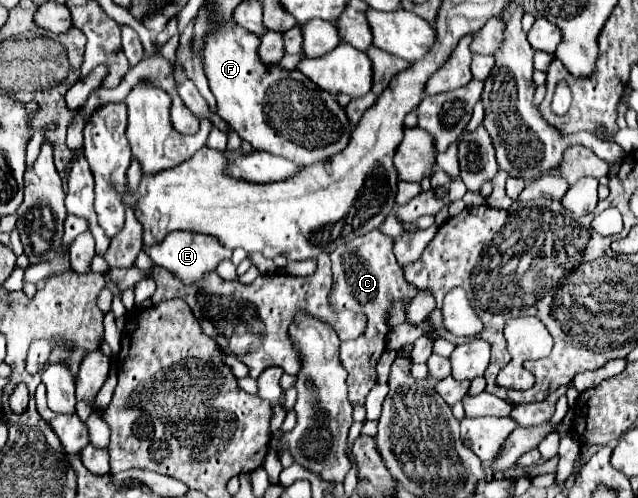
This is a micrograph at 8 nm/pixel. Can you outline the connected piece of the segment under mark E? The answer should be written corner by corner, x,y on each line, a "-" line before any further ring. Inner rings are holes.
174,231
166,235
166,239
154,247
144,247
144,251
150,255
154,265
160,265
168,269
172,275
176,275
184,285
194,285
202,275
214,271
220,261
226,261
232,257
232,251
222,247
216,237
202,235
202,233
190,233
190,231

